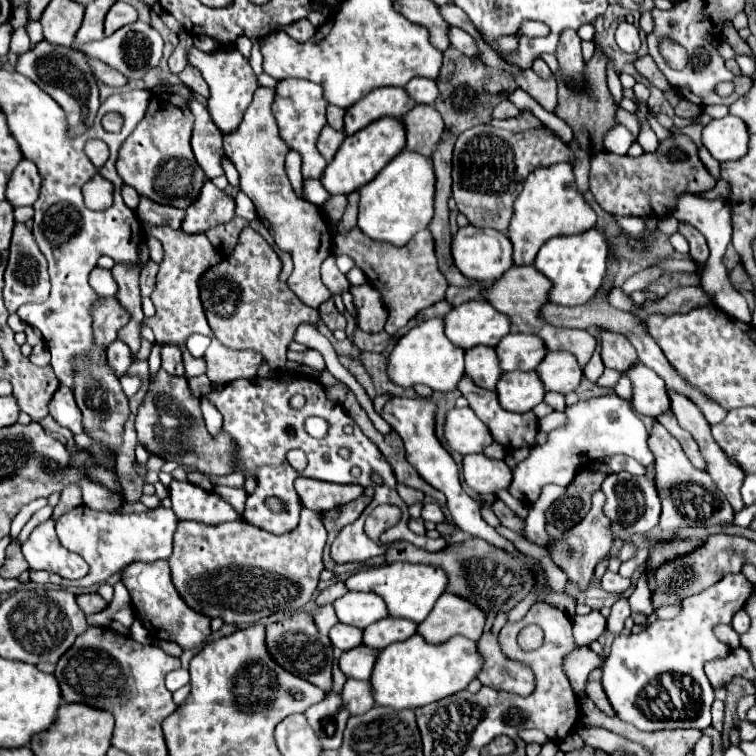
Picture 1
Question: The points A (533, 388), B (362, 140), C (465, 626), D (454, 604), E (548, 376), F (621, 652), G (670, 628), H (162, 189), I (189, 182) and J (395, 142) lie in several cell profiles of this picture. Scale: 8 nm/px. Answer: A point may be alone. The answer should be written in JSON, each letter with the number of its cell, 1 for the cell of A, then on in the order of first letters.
{"A":1,"B":2,"C":3,"D":3,"E":4,"F":5,"G":5,"H":6,"I":6,"J":2}

